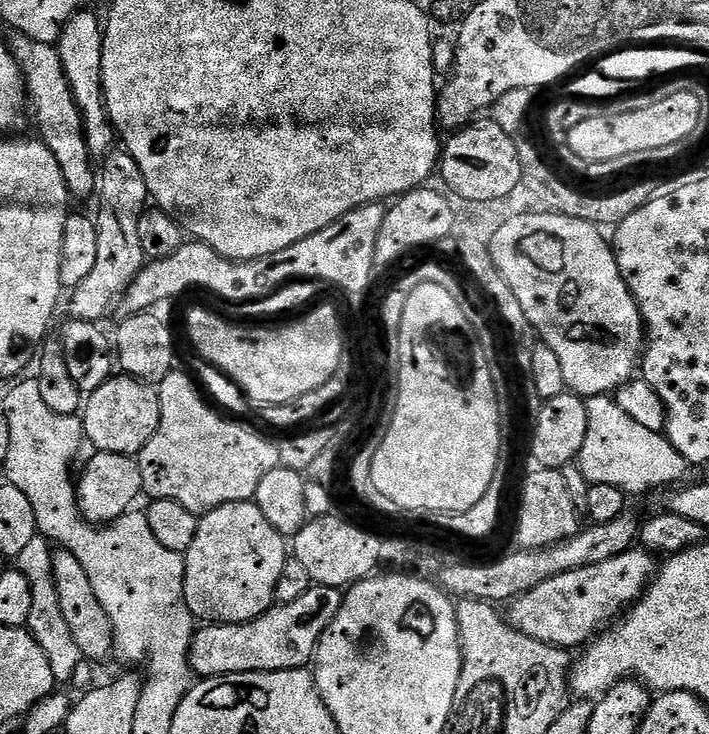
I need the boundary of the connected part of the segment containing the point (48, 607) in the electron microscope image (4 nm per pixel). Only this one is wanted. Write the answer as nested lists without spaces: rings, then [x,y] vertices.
[[[37,534],[34,539],[30,540],[29,545],[22,550],[21,554],[15,557],[14,564],[17,571],[25,574],[26,580],[30,582],[31,594],[33,595],[33,605],[30,606],[30,618],[26,627],[50,659],[51,670],[54,672],[57,683],[64,684],[64,682],[71,680],[84,659],[78,646],[75,645],[70,626],[67,625],[60,609],[58,592],[56,592],[53,578],[53,558],[53,545],[47,538]]]

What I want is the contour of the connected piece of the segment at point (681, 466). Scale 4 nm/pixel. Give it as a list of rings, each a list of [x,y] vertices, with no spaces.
[[[611,395],[589,396],[586,400],[586,442],[582,442],[582,450],[578,457],[578,463],[582,474],[588,479],[589,485],[601,484],[602,486],[618,486],[626,494],[632,492],[648,492],[651,488],[664,488],[676,486],[680,480],[690,471],[688,461],[674,450],[664,432],[644,429],[639,422],[634,422],[623,412]]]

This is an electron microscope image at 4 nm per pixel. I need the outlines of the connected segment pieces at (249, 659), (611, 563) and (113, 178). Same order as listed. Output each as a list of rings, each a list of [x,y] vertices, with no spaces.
[[[313,586],[294,602],[273,603],[257,620],[244,624],[214,624],[201,627],[192,639],[188,661],[197,677],[229,676],[247,672],[277,672],[307,669],[313,663],[322,634],[334,622],[344,601],[339,588]]]
[[[634,546],[628,552],[618,554],[618,558],[610,558],[606,562],[598,562],[598,566],[582,566],[578,570],[570,570],[566,574],[558,574],[530,590],[525,596],[517,596],[511,601],[509,612],[506,612],[508,623],[514,625],[522,634],[534,638],[538,642],[553,644],[556,648],[573,650],[581,644],[589,642],[601,635],[613,622],[619,621],[647,592],[658,571],[658,560],[652,552],[643,547]]]
[[[127,150],[109,152],[107,156],[103,157],[102,164],[104,166],[100,166],[98,170],[100,209],[94,212],[96,229],[98,230],[98,258],[94,261],[94,270],[90,270],[86,282],[82,282],[70,292],[70,296],[72,296],[71,315],[77,320],[91,320],[93,322],[104,322],[104,319],[111,314],[112,307],[121,303],[128,287],[144,268],[146,257],[142,250],[142,242],[138,239],[138,222],[150,204],[146,178],[142,178],[142,170],[138,166],[138,162],[134,162],[134,158]]]

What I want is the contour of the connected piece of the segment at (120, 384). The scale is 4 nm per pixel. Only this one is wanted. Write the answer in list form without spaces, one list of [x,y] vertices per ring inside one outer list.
[[[114,374],[102,386],[98,386],[98,390],[87,393],[82,404],[82,419],[87,443],[92,443],[96,452],[136,456],[144,449],[146,442],[154,438],[160,425],[160,393],[151,383],[135,380],[127,374]]]

